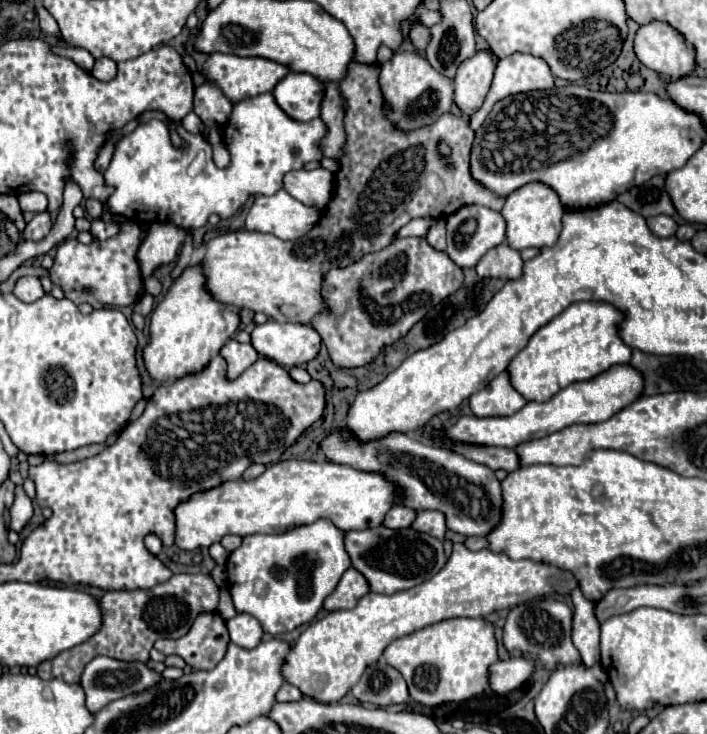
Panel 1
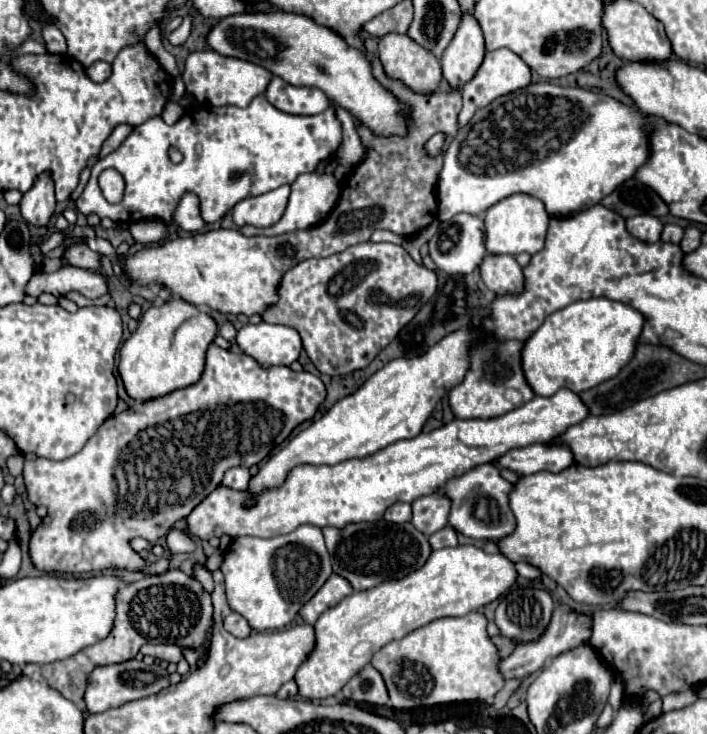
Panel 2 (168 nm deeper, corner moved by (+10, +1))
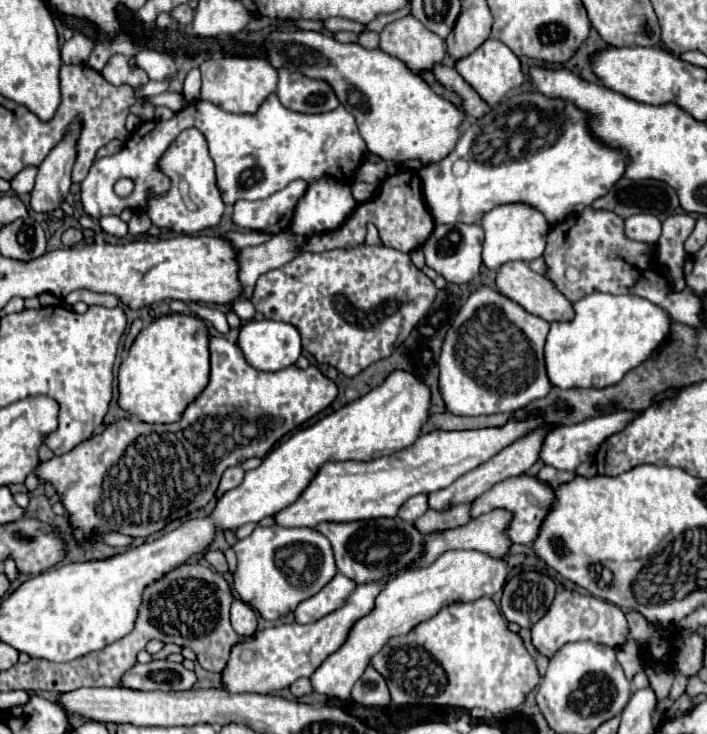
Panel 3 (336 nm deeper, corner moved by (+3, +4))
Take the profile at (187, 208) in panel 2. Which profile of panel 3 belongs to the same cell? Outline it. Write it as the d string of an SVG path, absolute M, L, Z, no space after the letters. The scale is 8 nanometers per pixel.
M195 128L185 130L173 146L161 158L161 170L171 176L171 188L165 196L149 202L149 218L159 228L169 228L179 234L195 234L205 228L213 228L219 224L221 214L225 210L221 194L215 186L215 170L213 160L209 158L207 142L203 134Z

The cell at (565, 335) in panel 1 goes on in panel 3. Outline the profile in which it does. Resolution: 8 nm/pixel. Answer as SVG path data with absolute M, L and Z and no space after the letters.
M595 292L573 304L573 320L551 322L545 342L545 368L549 382L561 390L601 388L619 382L633 366L639 366L667 338L669 316L645 298Z

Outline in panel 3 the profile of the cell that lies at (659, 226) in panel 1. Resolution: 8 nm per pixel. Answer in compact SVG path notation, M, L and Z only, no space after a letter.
M635 214L625 220L625 234L631 240L655 244L661 236L661 222L653 214Z

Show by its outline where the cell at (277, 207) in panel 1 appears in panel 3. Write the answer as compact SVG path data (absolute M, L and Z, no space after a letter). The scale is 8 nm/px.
M293 180L283 190L263 200L237 200L233 206L233 222L245 230L259 230L267 234L285 232L291 224L297 200L307 188L305 180Z

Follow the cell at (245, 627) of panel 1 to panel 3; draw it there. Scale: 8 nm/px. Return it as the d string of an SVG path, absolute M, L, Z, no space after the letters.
M235 598L231 604L231 626L241 636L251 636L257 630L255 610L239 598Z

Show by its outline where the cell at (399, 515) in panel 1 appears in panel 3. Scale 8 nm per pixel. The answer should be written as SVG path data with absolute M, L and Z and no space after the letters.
M417 494L413 498L409 498L401 508L399 508L399 518L407 520L407 522L415 522L421 514L427 512L427 496L425 494Z

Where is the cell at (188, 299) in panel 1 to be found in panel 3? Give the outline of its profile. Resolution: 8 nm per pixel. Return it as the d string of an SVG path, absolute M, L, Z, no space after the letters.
M167 314L151 322L139 332L131 344L127 358L119 366L119 406L143 422L177 422L181 410L197 398L209 382L209 326L191 314Z

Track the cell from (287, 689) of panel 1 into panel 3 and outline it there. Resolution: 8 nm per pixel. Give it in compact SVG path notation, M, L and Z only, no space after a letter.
M299 678L299 680L295 680L293 684L291 684L291 694L295 696L295 698L301 698L301 696L305 696L305 694L309 694L311 692L311 682L309 682L309 678Z

